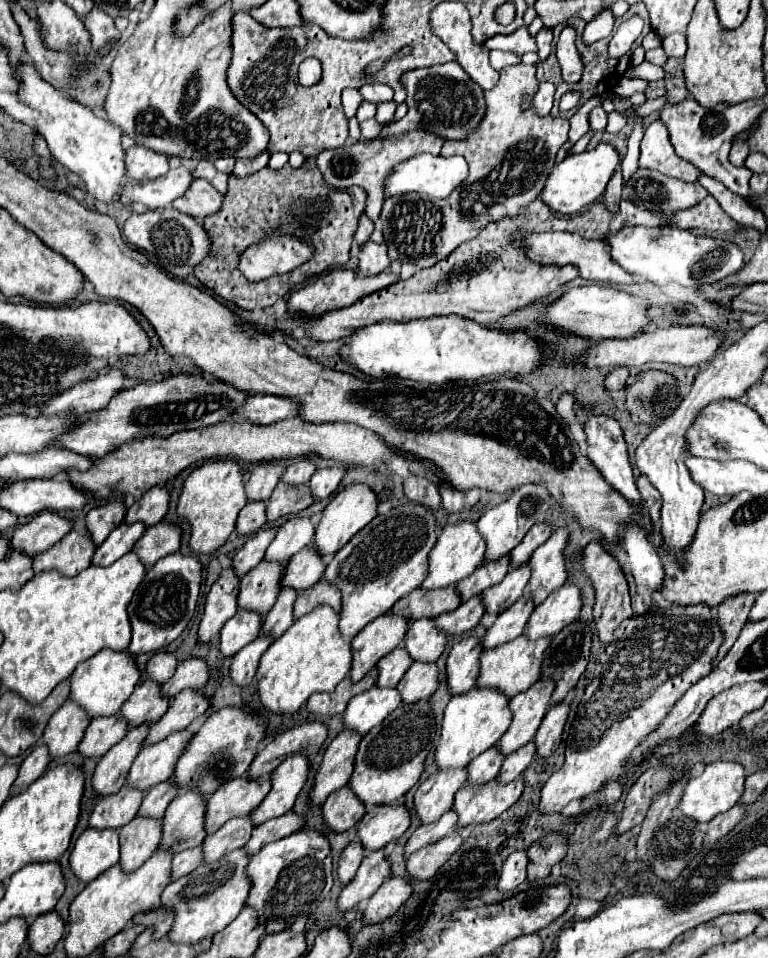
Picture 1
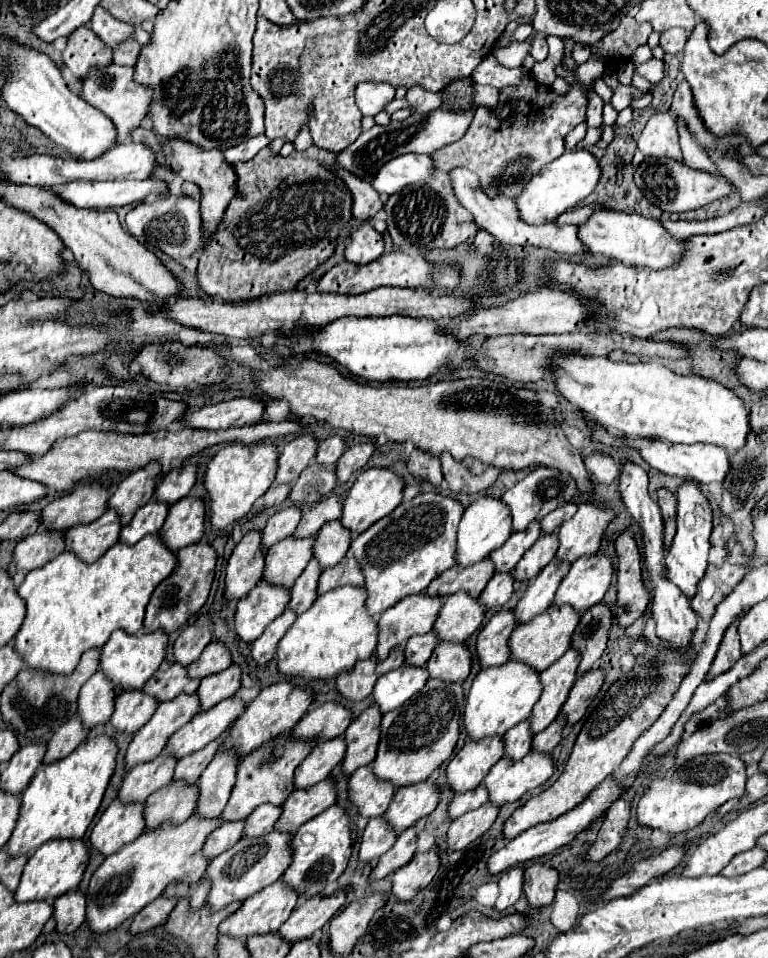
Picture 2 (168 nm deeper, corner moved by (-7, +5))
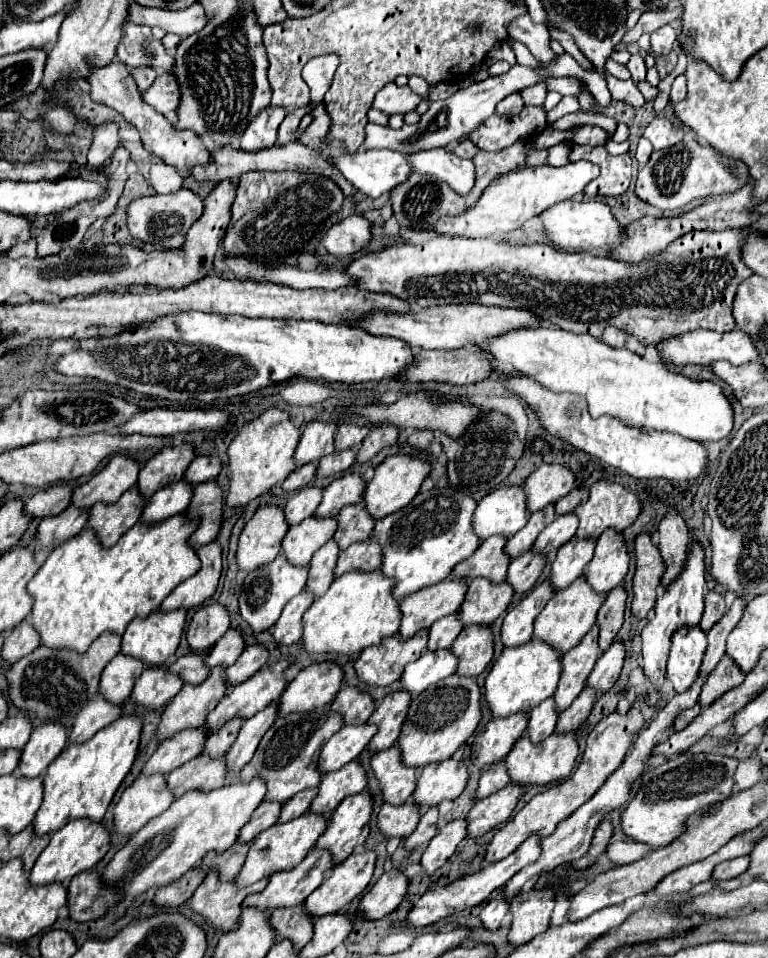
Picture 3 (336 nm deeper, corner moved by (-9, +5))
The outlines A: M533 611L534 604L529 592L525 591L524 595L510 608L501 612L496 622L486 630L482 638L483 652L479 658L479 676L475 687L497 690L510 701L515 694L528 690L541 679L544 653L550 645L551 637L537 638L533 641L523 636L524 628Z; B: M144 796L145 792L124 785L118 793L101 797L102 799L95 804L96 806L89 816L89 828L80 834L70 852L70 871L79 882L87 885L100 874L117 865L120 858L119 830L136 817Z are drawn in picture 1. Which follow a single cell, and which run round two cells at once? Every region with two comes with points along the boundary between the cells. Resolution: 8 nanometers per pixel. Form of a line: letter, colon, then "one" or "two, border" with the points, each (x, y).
A: two, border (522, 635), (518, 635), (504, 644), (483, 650)
B: two, border (89, 828), (111, 828), (118, 831)

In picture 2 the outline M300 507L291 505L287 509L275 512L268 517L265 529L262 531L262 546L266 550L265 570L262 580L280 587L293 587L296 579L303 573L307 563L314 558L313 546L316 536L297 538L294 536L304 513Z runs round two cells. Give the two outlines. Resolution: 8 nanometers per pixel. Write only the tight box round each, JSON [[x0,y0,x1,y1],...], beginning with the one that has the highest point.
[[262,505,304,550],[262,535,316,587]]

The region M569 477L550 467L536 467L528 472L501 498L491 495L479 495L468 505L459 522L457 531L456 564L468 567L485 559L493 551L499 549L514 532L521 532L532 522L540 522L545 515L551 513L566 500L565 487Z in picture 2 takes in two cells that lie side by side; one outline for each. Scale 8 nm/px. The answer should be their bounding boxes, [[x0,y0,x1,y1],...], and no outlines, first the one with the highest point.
[[501,466,570,532],[456,495,514,567]]

